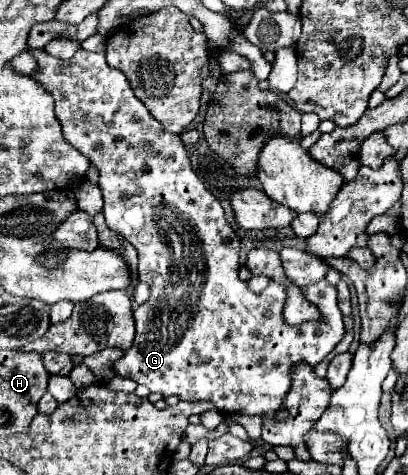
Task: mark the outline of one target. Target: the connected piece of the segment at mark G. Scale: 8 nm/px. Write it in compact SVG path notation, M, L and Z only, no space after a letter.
M44 50L40 52L32 52L32 56L38 60L38 70L36 74L32 74L32 78L36 78L38 84L42 84L56 100L56 116L62 124L62 132L64 132L64 138L78 150L82 152L92 164L98 166L100 170L100 188L104 192L104 210L102 214L106 216L106 224L110 230L114 230L118 236L122 236L124 240L128 240L136 252L138 252L138 274L140 274L140 280L148 282L150 288L152 288L152 294L150 294L150 300L144 302L140 308L134 310L134 320L136 320L136 340L132 344L130 350L124 352L122 360L118 360L114 364L114 370L124 376L124 378L130 378L134 380L136 384L142 384L146 386L150 392L162 392L164 396L178 396L180 400L184 402L210 402L216 410L220 410L222 414L248 414L248 416L274 416L288 390L290 390L290 382L292 382L292 372L296 368L296 364L308 364L308 366L316 366L320 364L334 348L336 344L344 338L344 322L342 322L342 314L336 306L336 288L332 284L328 284L326 280L320 280L316 284L310 284L310 286L304 286L300 288L304 298L314 304L318 310L320 310L320 320L314 320L314 322L302 322L298 326L290 326L284 322L282 318L282 312L284 312L284 302L286 302L286 288L284 284L274 284L270 282L270 290L266 292L252 292L246 282L240 280L238 272L240 272L240 258L238 258L238 236L236 232L232 230L232 226L226 222L224 218L224 208L222 204L216 200L216 196L202 184L202 180L198 180L198 176L194 174L192 166L190 166L190 160L188 160L188 152L184 148L184 144L180 144L180 136L178 134L170 134L170 132L164 132L164 128L160 128L160 122L152 118L152 114L148 112L148 108L144 108L144 104L134 96L132 88L130 88L130 82L128 78L120 72L120 70L114 70L106 64L106 58L104 54L96 54L96 52L86 52L86 50L78 50L76 56L72 56L72 60L56 60L52 56L48 56Z

